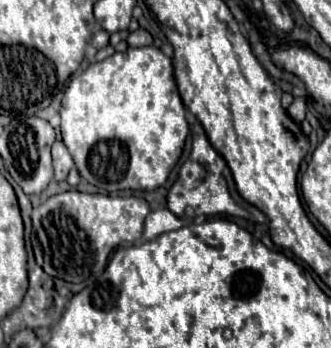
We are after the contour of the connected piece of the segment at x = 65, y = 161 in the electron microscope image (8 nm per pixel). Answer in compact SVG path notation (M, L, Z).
M57 139L51 147L51 155L53 155L53 169L55 169L55 179L63 181L67 179L67 173L73 167L73 159L65 147L65 143L61 139Z

